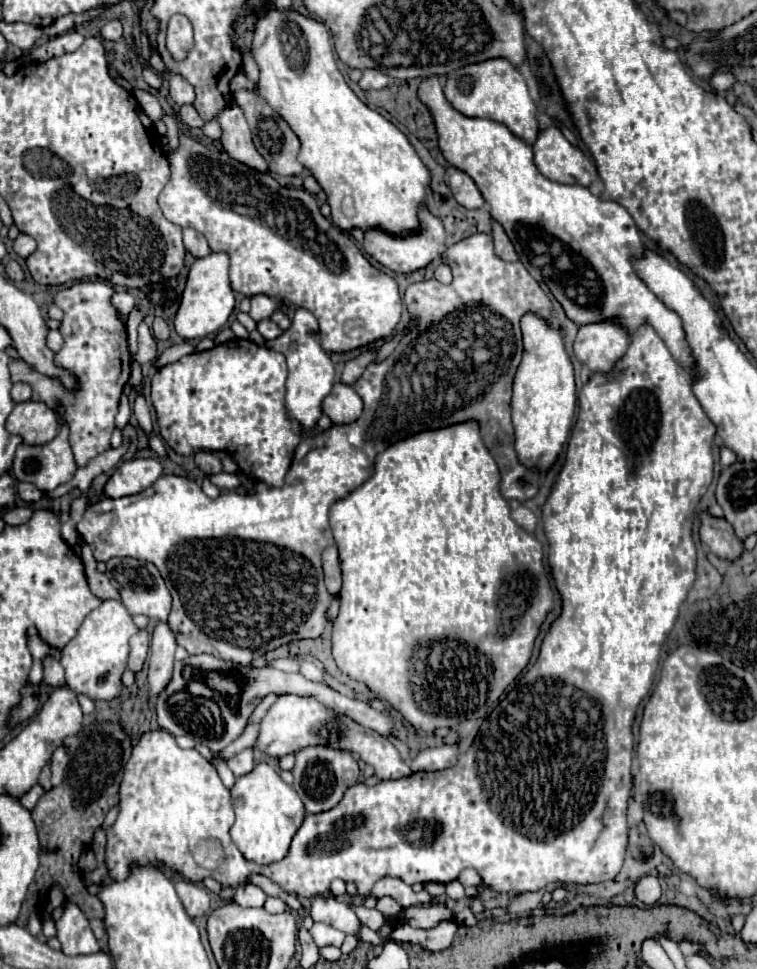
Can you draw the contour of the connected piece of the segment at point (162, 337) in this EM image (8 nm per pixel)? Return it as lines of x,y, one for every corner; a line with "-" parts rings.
156,317
156,319
154,319
152,335
154,335
158,341
166,341
166,339
170,337
170,327
166,325
166,321
164,321
162,317

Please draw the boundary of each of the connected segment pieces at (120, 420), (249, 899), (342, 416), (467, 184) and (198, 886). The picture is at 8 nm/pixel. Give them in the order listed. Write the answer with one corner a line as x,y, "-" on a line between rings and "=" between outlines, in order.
122,397
120,399
120,409
118,409
118,415
116,415
116,427
124,429
124,425
128,423
130,419
130,405
128,405
128,397
=
240,885
236,895
234,895
234,901
240,905
240,907
264,907
268,895
256,887
256,885
=
334,383
332,393
322,401
322,413
326,413
332,423
352,423
362,413
362,399
350,385
=
446,167
446,185
452,189
456,201
464,205
466,209
480,209
484,205
484,199
474,185
474,181
464,173
454,167
=
180,879
176,883
176,893
184,903
184,909
190,917
206,915
210,909
210,895
202,883
192,883
188,879

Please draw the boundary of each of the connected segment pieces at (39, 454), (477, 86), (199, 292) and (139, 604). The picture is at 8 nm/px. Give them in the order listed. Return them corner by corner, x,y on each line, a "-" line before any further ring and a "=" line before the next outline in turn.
62,407
57,408
57,412
62,419
62,425
60,425
60,433
50,441
50,443
44,443
44,445
20,445
16,449
16,455
14,455
14,465
12,465
12,473
18,481
30,481
34,483
40,491
48,493
48,491
54,491
58,485
62,483
68,483
74,473
76,473
76,461
74,461
74,455
72,455
72,449
70,449
70,443
68,443
68,425
64,421
64,410
=
494,57
488,61
472,63
458,69
454,75
446,79
444,85
446,99
452,103
454,109
468,117
486,117
504,123
514,135
532,143
538,135
538,121
536,121
536,103
528,91
526,79
522,73
504,57
=
224,251
210,253
208,257
200,257
194,261
194,265
190,267
190,273
188,273
180,309
174,319
174,327
180,337
184,337
188,341
204,339
208,335
218,333
226,325
226,321
236,305
236,297
230,287
228,269
230,269
230,257
=
112,557
106,561
106,577
110,579
112,587
116,587
120,591
122,603
132,615
142,613
142,615
156,619
156,621
168,619
172,599
170,599
170,593
164,585
164,579
160,577
160,571
152,563
132,559
132,557

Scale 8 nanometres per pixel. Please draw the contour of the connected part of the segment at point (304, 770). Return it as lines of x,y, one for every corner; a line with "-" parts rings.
306,747
296,753
296,765
292,769
294,783
292,787
302,797
308,813
320,813
332,809
344,795
344,791
354,785
360,777
358,763
346,751
336,751
330,747

